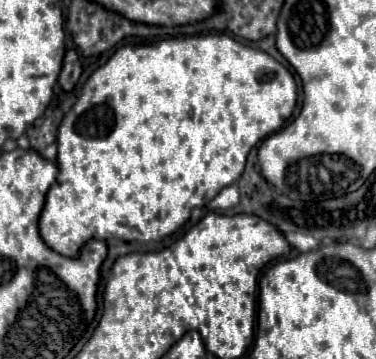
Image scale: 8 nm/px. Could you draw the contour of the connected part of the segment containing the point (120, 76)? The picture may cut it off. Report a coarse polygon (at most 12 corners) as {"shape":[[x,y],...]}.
{"shape":[[226,33],[124,45],[58,127],[40,237],[162,241],[296,107]]}

